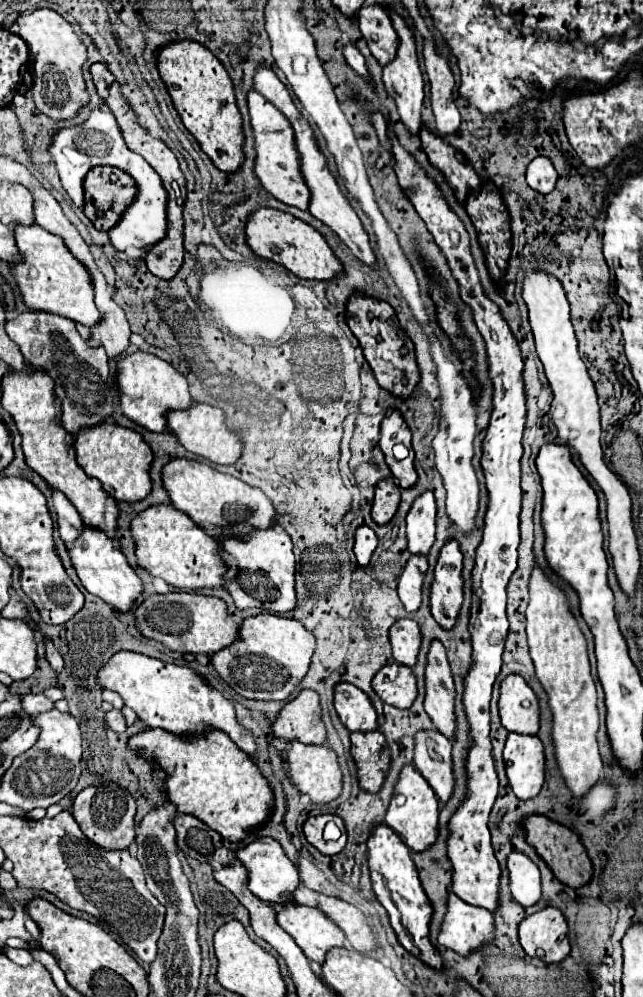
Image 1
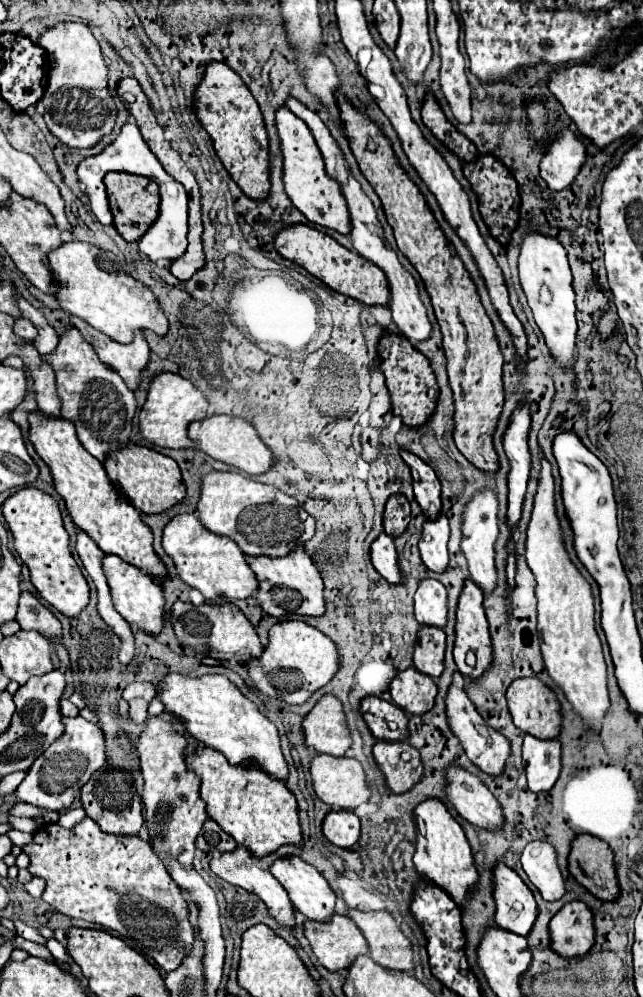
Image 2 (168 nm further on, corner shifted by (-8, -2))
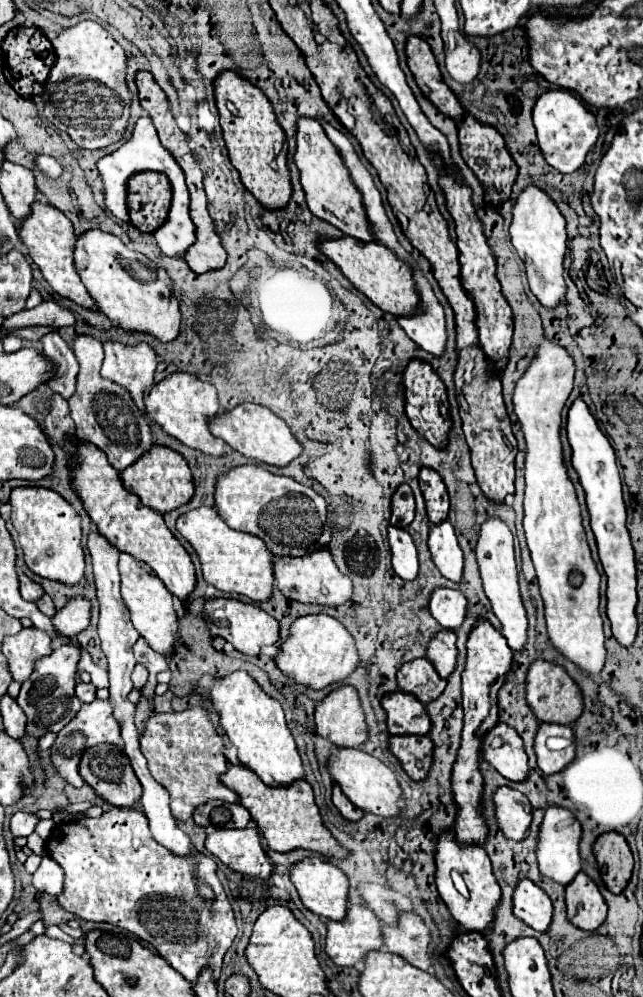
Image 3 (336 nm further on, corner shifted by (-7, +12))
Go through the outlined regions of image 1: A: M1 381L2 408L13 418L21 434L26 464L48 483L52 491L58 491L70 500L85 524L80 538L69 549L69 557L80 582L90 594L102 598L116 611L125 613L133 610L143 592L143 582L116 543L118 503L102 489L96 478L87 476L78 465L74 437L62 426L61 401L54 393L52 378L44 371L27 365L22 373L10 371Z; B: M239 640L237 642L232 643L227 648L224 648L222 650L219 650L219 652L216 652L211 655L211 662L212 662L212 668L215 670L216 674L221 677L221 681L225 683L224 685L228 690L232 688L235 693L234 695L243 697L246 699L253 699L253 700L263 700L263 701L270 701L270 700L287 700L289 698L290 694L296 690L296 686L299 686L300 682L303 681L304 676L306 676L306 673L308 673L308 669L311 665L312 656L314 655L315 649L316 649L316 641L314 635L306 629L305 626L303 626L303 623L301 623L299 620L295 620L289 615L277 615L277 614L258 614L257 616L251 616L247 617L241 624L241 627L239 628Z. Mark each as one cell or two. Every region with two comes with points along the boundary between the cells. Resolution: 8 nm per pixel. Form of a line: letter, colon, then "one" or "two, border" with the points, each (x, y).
A: two, border (85, 526), (96, 527), (115, 541)
B: one

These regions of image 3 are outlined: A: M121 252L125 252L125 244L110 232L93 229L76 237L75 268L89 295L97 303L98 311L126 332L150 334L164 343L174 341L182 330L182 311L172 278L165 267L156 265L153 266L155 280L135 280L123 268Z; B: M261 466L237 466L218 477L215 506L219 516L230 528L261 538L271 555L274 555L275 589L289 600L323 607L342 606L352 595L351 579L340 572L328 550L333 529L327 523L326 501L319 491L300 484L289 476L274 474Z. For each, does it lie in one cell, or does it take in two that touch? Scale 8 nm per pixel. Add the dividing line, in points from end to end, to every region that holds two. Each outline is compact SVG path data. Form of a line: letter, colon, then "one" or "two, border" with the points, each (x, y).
A: one
B: two, border (327, 549), (317, 549), (301, 556), (277, 556), (275, 558)

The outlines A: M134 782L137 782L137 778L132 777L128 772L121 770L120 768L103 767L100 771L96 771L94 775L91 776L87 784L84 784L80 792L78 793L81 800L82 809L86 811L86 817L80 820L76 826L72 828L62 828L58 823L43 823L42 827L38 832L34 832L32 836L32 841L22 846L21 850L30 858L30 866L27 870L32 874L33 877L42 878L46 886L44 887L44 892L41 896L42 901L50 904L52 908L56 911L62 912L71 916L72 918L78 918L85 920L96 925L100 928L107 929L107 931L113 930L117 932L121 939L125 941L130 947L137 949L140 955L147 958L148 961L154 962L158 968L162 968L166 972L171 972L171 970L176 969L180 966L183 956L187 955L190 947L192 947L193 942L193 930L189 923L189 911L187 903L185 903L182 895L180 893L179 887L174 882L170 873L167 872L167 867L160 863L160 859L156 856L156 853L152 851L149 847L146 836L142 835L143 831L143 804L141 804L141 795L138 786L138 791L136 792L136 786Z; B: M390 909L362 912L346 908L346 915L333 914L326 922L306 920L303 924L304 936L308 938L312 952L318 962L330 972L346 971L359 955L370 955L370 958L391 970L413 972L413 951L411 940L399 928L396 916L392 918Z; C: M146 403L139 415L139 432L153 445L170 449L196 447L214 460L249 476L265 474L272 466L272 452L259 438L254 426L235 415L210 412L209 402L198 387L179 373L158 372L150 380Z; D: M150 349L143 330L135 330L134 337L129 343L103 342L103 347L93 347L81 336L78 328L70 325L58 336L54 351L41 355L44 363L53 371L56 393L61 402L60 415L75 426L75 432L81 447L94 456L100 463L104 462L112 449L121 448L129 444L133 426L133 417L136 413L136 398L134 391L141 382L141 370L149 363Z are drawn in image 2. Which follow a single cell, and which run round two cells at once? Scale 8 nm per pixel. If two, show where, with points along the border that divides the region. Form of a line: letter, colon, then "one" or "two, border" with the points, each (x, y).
A: two, border (86, 817), (89, 817), (101, 831), (107, 833), (121, 835), (141, 834)
B: two, border (345, 915), (359, 929), (365, 939), (369, 954)
C: two, border (210, 412), (206, 417), (194, 420), (186, 428), (187, 436), (195, 446)
D: two, border (96, 348), (94, 350), (97, 357), (112, 367), (133, 391)

